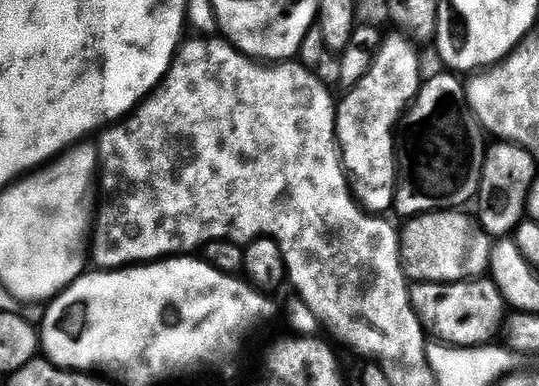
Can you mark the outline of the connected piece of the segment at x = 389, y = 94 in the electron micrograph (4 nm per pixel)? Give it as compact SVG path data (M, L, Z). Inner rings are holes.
M393 35L383 39L368 74L364 74L364 78L360 78L360 82L347 91L350 93L336 104L342 166L346 169L354 199L371 214L386 214L394 207L400 167L400 159L394 153L394 127L405 117L406 109L418 97L418 90L424 83L422 64L418 61L419 49L405 35Z

